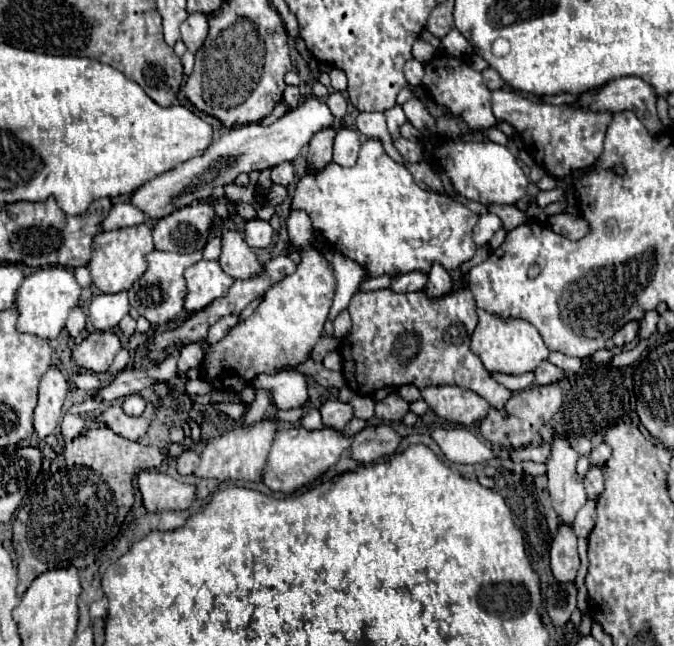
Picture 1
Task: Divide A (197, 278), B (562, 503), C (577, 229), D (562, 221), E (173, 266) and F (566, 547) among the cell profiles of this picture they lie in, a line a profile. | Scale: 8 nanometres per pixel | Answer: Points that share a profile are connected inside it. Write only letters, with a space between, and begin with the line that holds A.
A
B
C D
E
F

